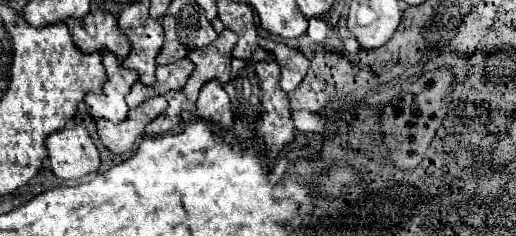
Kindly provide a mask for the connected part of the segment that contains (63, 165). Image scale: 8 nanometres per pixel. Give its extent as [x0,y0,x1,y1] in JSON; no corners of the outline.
[47,125,101,181]

